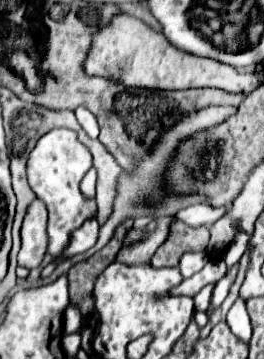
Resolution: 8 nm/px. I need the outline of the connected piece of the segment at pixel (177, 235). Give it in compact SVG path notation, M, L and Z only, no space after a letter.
M174 219L170 225L170 249L166 249L166 263L160 263L160 267L178 265L182 253L186 251L204 251L208 247L208 239L210 231L206 225L188 227L186 223Z

